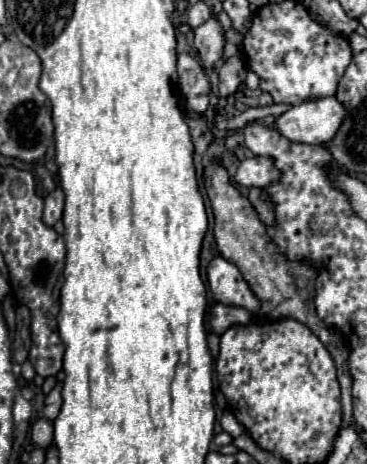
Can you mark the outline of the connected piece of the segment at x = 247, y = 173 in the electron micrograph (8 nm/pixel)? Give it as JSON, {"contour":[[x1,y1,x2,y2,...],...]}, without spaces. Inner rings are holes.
{"contour":[[251,157,241,161,235,181,243,187,265,187,277,181,277,171,273,169,273,161,269,157]]}

